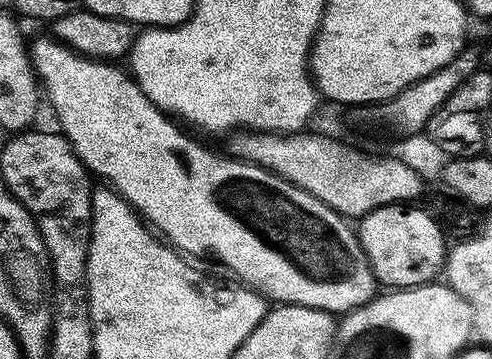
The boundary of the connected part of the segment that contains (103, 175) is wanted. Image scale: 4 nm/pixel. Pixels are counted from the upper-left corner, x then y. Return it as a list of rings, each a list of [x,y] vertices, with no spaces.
[[[46,34],[39,38],[35,44],[29,45],[30,60],[34,64],[34,71],[40,81],[41,87],[44,89],[44,96],[50,99],[50,104],[54,107],[54,112],[58,115],[57,127],[63,136],[69,140],[74,148],[76,155],[81,158],[82,164],[87,172],[98,176],[99,181],[105,182],[109,187],[113,188],[119,196],[123,196],[134,211],[142,217],[143,221],[159,237],[165,239],[171,248],[185,254],[187,257],[194,256],[215,256],[224,267],[230,272],[235,272],[237,279],[241,281],[245,287],[253,288],[261,296],[265,296],[267,301],[279,304],[295,304],[296,306],[308,306],[309,308],[322,308],[331,314],[345,314],[354,308],[364,306],[369,300],[373,300],[379,291],[380,285],[378,279],[374,277],[368,258],[364,254],[364,250],[360,246],[355,229],[350,228],[347,221],[339,212],[333,212],[328,205],[320,202],[312,194],[308,194],[304,190],[297,188],[295,184],[289,184],[282,176],[277,176],[275,172],[270,172],[266,168],[261,168],[255,164],[248,164],[244,160],[235,160],[229,154],[217,156],[210,148],[205,148],[198,140],[193,140],[190,136],[185,136],[179,125],[167,113],[164,113],[156,107],[152,101],[144,94],[144,90],[140,90],[140,86],[134,81],[133,76],[122,72],[118,69],[119,65],[114,62],[105,60],[91,60],[88,56],[81,56],[78,52],[73,52],[66,44],[61,44],[51,35]]]

